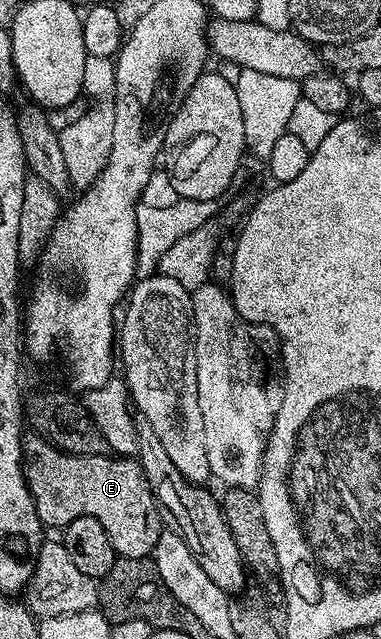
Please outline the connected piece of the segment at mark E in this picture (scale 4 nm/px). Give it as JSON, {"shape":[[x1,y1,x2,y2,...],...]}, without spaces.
{"shape":[[28,434,23,441,23,472,27,477,29,493,35,502,37,517,44,527,67,527,69,521,77,521,77,517,93,517,101,521,105,533,109,533,109,541,113,541,116,556,121,559,145,559,154,552,161,524,159,515,161,508,155,498,153,485,145,477,143,466,131,457,106,455,70,455,58,451,49,445,41,436]]}

